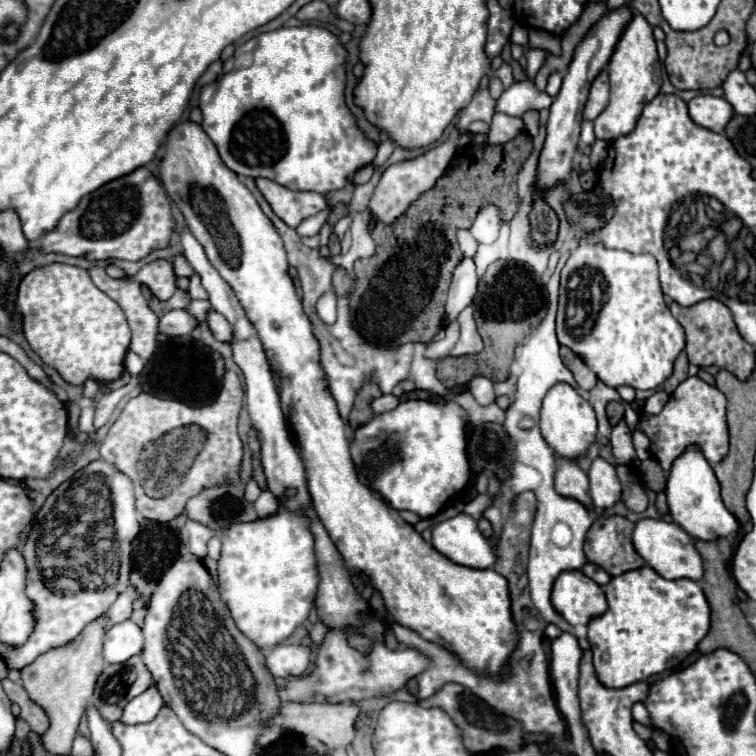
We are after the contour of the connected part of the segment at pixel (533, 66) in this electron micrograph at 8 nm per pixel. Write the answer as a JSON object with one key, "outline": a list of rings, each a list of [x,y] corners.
{"outline":[[[525,48],[525,58],[527,58],[527,74],[529,78],[535,78],[537,70],[545,64],[549,52],[547,50],[541,50],[541,48]]]}

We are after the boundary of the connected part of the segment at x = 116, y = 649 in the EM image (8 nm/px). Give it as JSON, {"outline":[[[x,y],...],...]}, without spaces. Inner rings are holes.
{"outline":[[[131,620],[115,624],[111,630],[107,630],[103,644],[103,656],[107,662],[111,664],[125,662],[131,656],[139,654],[141,650],[143,650],[143,632]]]}

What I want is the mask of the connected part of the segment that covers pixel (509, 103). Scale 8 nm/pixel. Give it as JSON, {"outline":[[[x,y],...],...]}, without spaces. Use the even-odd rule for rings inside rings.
{"outline":[[[517,82],[511,88],[507,88],[501,98],[497,100],[497,112],[509,114],[509,116],[523,116],[529,108],[543,110],[549,108],[553,98],[547,92],[537,92],[533,82]]]}

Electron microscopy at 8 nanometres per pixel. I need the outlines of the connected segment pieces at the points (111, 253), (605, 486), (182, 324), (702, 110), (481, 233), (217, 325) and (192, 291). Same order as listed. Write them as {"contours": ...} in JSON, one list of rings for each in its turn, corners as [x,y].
{"contours":[[[[143,166],[133,170],[131,174],[111,180],[105,186],[97,188],[89,196],[85,196],[75,210],[69,210],[63,214],[59,224],[45,232],[37,240],[37,250],[49,254],[67,254],[67,256],[81,256],[87,260],[107,260],[107,258],[117,258],[117,260],[141,260],[145,258],[151,250],[155,248],[165,248],[169,244],[169,236],[173,230],[173,218],[171,218],[171,208],[165,198],[165,192],[157,178]]],[[[595,458],[589,468],[589,482],[591,482],[591,498],[597,510],[611,508],[621,496],[621,484],[615,472],[615,466],[609,464],[605,458]]],[[[171,310],[159,318],[159,332],[165,336],[185,336],[197,326],[187,310]]],[[[699,94],[693,100],[687,102],[689,108],[689,116],[691,120],[701,126],[707,128],[711,132],[723,132],[727,122],[733,116],[733,108],[725,98],[717,98],[717,96],[709,96],[709,94]]],[[[485,206],[477,214],[469,232],[477,240],[477,244],[485,244],[485,242],[495,242],[497,240],[499,228],[501,228],[501,220],[499,220],[497,208],[495,206]]],[[[209,310],[207,312],[207,324],[209,324],[209,328],[211,328],[211,332],[213,332],[213,336],[217,340],[231,342],[231,326],[229,326],[229,322],[219,312]]],[[[197,274],[191,276],[191,284],[189,284],[189,288],[187,288],[187,296],[189,296],[191,300],[205,300],[205,298],[207,298],[207,292],[203,290]]]]}

